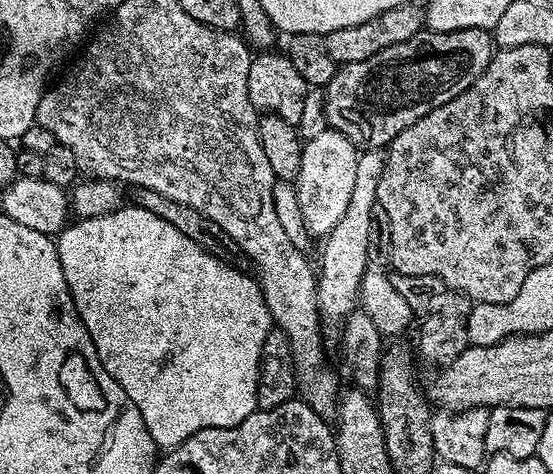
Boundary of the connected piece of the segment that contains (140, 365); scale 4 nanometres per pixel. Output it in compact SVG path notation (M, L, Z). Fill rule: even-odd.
M134 203L124 204L109 215L72 220L67 228L58 234L57 244L61 271L65 271L65 283L73 295L73 303L77 307L77 315L81 315L85 331L89 331L89 339L93 339L93 347L97 347L97 359L101 359L105 371L109 371L109 375L113 375L113 379L121 383L125 395L129 395L129 399L141 413L141 419L149 435L160 450L173 449L176 445L185 443L189 435L197 435L197 431L202 429L213 427L228 429L255 412L261 347L273 331L273 322L269 307L263 298L263 291L259 288L258 280L254 276L249 277L243 273L245 271L242 268L205 251L205 247L193 243L193 239L186 237L182 231L177 231L173 223L165 223L161 215L153 215L153 211L140 209Z

